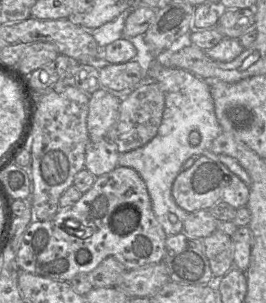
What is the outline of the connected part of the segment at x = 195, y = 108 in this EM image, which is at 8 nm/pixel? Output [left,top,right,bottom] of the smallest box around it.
[118,59,250,236]

